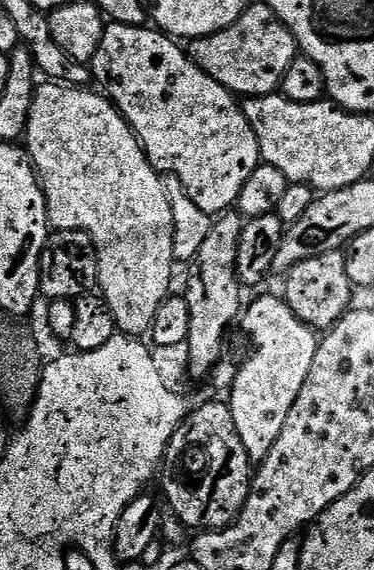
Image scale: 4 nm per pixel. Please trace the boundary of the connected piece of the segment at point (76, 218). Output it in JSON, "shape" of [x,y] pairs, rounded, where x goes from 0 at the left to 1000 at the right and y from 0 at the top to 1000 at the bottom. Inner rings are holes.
{"shape":[[[120,142],[91,158],[88,182],[78,200],[78,216],[67,223],[64,249],[78,249],[72,270],[96,298],[102,314],[110,316],[110,333],[120,339],[120,363],[131,368],[134,393],[155,405],[230,405],[249,418],[249,428],[259,433],[259,493],[267,516],[291,539],[302,561],[313,567],[316,582],[348,591],[374,589],[374,581],[396,582],[409,570],[414,549],[430,540],[430,533],[455,523],[452,495],[463,489],[463,382],[457,381],[457,360],[447,353],[441,323],[433,309],[420,309],[422,295],[401,286],[366,246],[366,237],[332,202],[302,184],[302,175],[278,165],[230,156],[225,151],[176,151],[163,144]]]}

